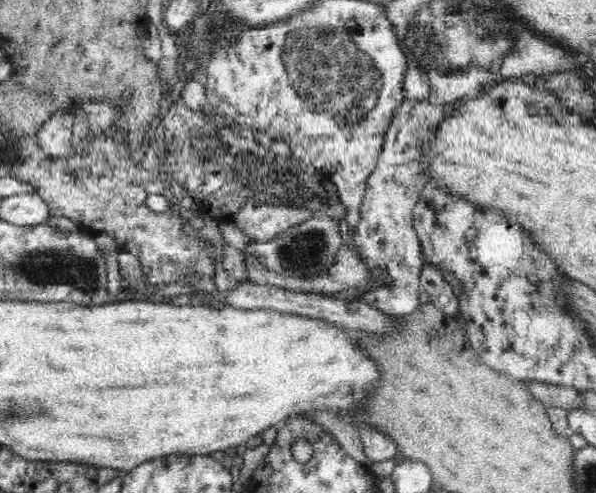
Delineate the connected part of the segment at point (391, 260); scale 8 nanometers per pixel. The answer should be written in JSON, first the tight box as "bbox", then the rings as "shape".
{"bbox":[352,98,465,316],"shape":[[[405,98],[392,117],[391,125],[387,128],[387,135],[383,142],[383,151],[378,157],[376,168],[369,175],[367,190],[361,204],[361,221],[354,229],[355,235],[352,236],[353,250],[366,264],[384,265],[388,269],[391,279],[389,285],[377,287],[362,300],[368,301],[369,305],[390,315],[410,316],[420,308],[419,295],[422,292],[420,277],[425,264],[425,255],[421,251],[422,245],[414,228],[413,207],[419,201],[420,193],[423,192],[424,187],[430,181],[428,179],[428,167],[430,166],[428,151],[433,148],[432,143],[438,134],[438,125],[445,118],[451,117],[452,113],[456,112],[463,102],[465,102],[465,99],[460,100],[457,104],[449,104],[446,109],[448,114],[445,114],[439,107],[431,105],[428,101],[415,102]]]}

